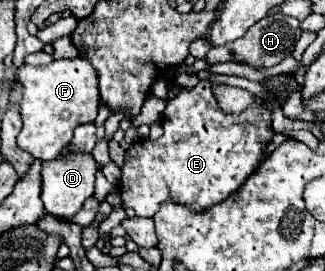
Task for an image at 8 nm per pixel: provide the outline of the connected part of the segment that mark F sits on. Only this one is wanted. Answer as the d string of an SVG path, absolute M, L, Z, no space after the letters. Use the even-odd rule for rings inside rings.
M84 58L54 60L48 66L24 66L16 72L16 80L20 80L20 84L24 86L24 96L20 102L24 126L18 134L18 146L22 150L28 150L34 158L58 158L62 148L72 138L74 128L94 122L98 114L98 72Z

